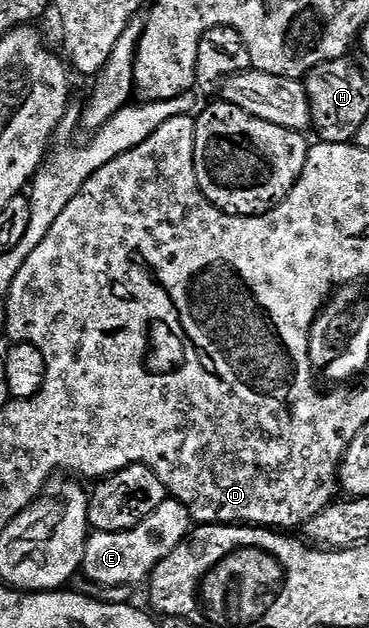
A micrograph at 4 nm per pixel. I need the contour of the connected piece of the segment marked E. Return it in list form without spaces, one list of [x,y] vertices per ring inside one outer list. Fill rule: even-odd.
[[[169,498],[161,506],[157,506],[157,510],[153,510],[153,514],[149,514],[149,518],[145,518],[145,522],[141,522],[137,526],[133,526],[124,532],[95,532],[88,537],[87,550],[83,559],[82,575],[87,575],[95,584],[104,584],[107,588],[123,588],[126,584],[139,584],[150,577],[151,572],[165,558],[169,558],[169,554],[173,554],[173,550],[179,543],[186,540],[191,529],[193,521],[187,507],[180,500]]]

